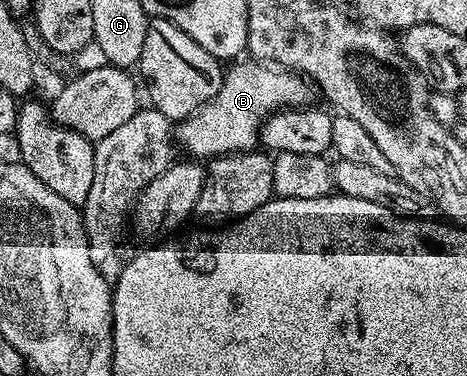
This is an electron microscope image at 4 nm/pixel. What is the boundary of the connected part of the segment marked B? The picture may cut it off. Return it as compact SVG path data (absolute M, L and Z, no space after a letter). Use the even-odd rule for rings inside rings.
M267 62L236 63L228 67L223 85L205 106L177 124L177 144L188 157L214 158L250 152L260 143L261 125L272 112L284 108L301 108L312 103L313 88L298 72L289 72Z

